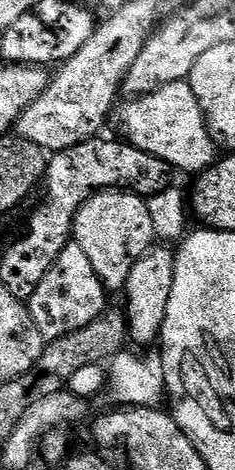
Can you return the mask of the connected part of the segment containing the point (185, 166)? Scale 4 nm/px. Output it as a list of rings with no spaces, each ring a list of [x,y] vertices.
[[[188,82],[163,85],[151,93],[138,95],[128,101],[130,103],[122,102],[116,108],[115,119],[117,115],[117,123],[125,134],[122,136],[134,147],[143,149],[143,153],[159,157],[170,168],[177,170],[178,167],[179,170],[186,171],[189,177],[196,177],[213,166],[219,148],[209,136],[205,115],[199,109],[199,103],[195,101]]]

